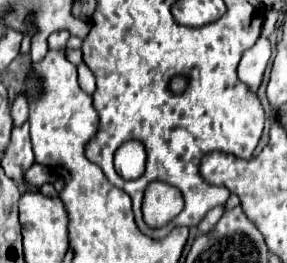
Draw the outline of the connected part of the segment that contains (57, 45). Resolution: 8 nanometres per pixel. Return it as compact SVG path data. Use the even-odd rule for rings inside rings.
M58 31L58 33L52 33L48 37L48 47L52 51L58 51L58 49L64 49L66 47L66 41L68 41L70 33L68 31Z

